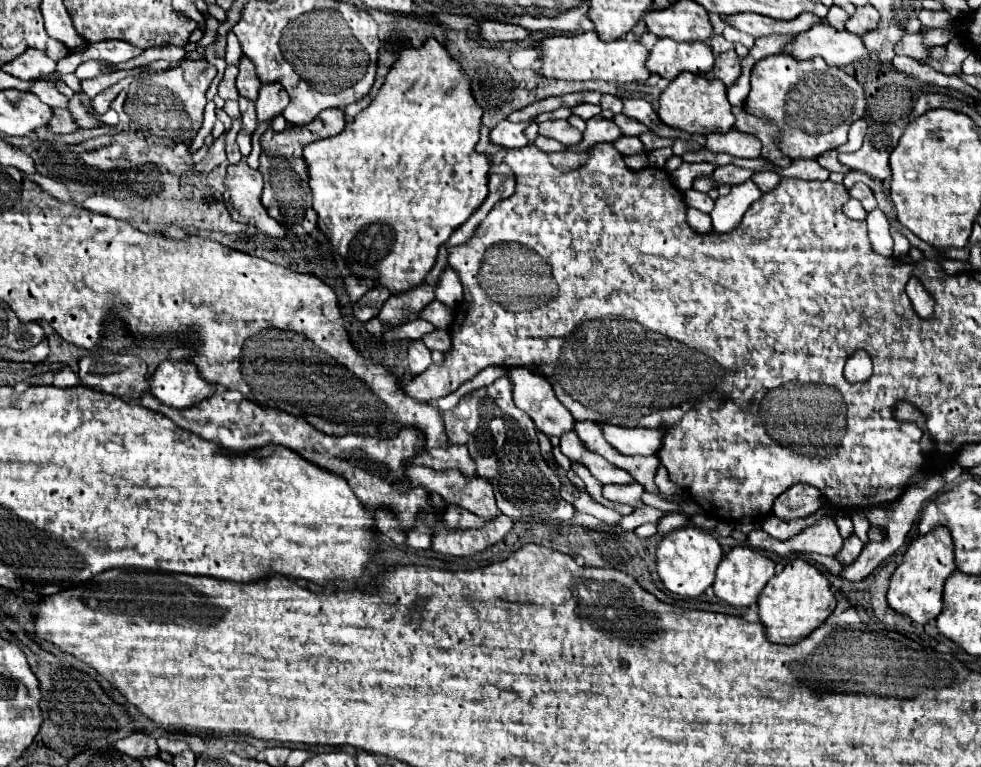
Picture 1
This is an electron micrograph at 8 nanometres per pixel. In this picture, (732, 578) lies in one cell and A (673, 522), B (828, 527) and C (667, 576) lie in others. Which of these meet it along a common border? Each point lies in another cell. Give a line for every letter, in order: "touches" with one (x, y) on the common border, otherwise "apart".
A: apart
B: touches (758, 548)
C: touches (717, 567)

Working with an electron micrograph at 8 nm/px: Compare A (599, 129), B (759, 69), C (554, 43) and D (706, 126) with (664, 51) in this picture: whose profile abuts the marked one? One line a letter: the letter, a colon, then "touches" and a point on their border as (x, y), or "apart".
A: apart
B: apart
C: touches (645, 63)
D: touches (687, 71)

